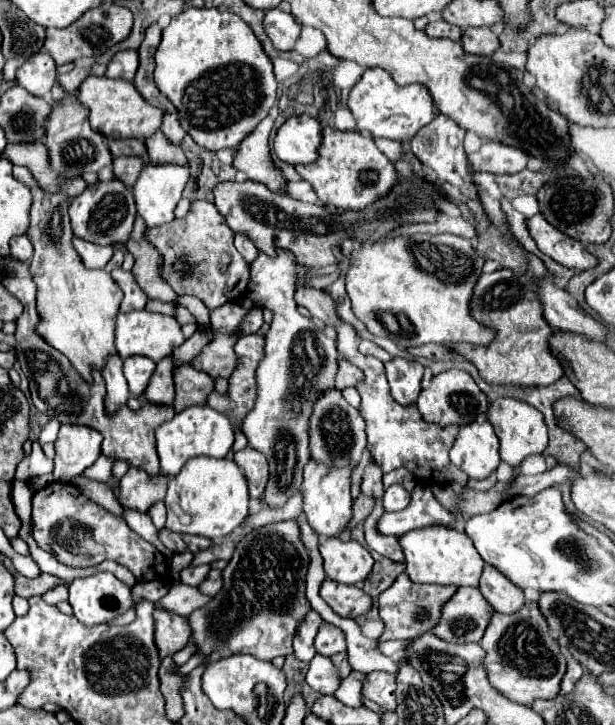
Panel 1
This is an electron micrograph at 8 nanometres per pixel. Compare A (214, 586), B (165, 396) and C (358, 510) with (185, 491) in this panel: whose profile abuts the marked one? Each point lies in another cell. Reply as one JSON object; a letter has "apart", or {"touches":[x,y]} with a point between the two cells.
{"A":"apart","B":"apart","C":"apart"}

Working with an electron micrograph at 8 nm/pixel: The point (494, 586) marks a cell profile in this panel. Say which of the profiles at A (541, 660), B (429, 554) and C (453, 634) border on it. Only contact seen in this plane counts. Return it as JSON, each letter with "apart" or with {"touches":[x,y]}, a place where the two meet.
{"A":{"touches":[508,613]},"B":{"touches":[480,575]},"C":{"touches":[484,598]}}

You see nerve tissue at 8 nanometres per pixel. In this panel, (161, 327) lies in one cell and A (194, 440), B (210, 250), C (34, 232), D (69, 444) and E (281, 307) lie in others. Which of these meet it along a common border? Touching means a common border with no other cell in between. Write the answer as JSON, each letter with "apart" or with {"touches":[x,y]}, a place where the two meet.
{"A":"apart","B":"apart","C":{"touches":[113,333]},"D":"apart","E":"apart"}

